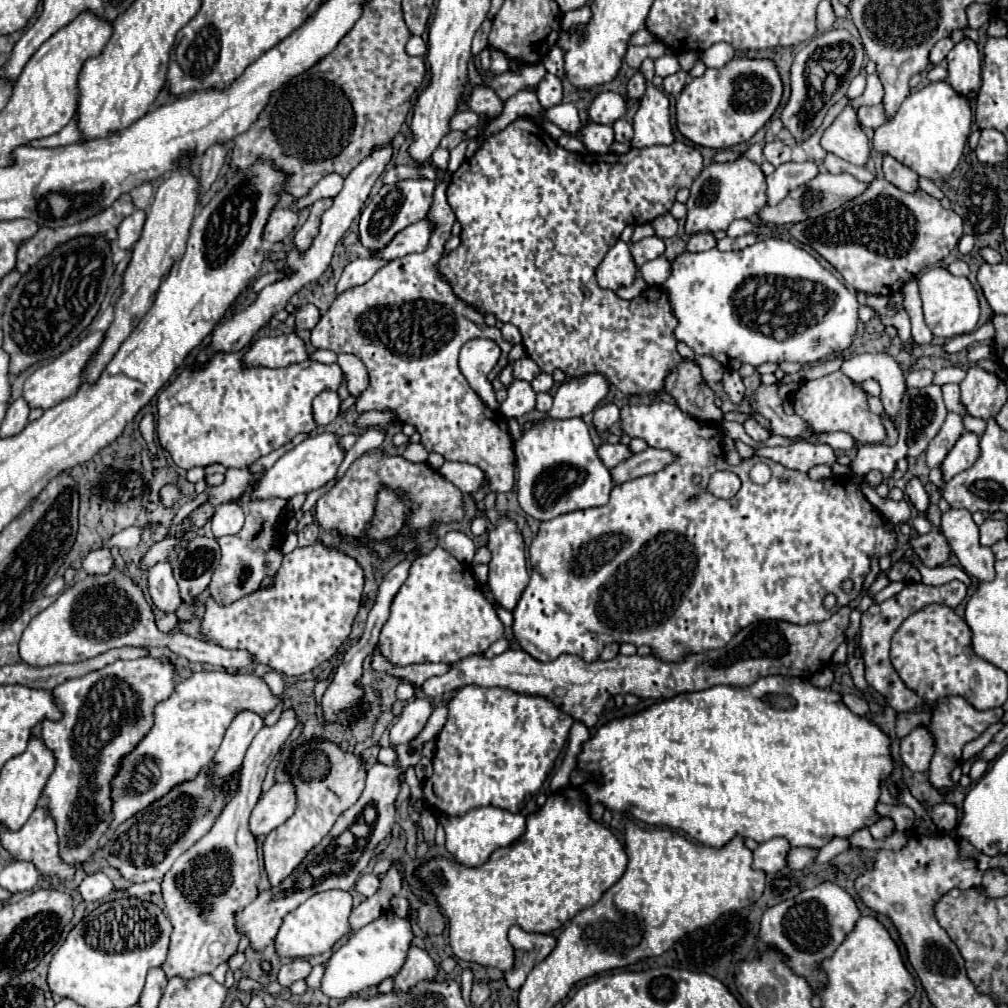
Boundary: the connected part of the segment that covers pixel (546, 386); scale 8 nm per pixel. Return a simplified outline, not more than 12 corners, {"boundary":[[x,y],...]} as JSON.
{"boundary":[[538,374],[530,384],[532,390],[548,392],[554,380],[550,374]]}

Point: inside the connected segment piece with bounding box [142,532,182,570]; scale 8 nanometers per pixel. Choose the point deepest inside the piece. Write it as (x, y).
(161, 551)

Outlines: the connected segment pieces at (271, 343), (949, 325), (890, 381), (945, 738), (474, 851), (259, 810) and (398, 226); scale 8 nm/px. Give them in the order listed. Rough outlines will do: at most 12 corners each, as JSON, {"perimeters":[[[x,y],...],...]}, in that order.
{"perimeters":[[[292,332],[254,340],[244,368],[304,362],[308,350]],[[946,268],[920,278],[926,324],[938,338],[970,334],[980,318],[968,278]],[[860,354],[840,370],[850,380],[878,380],[880,400],[896,426],[906,390],[890,354]],[[962,696],[932,708],[930,782],[952,788],[950,772],[964,744],[1002,718],[976,710]],[[492,806],[436,816],[446,850],[484,864],[526,830],[526,818]],[[274,784],[250,816],[254,836],[266,836],[296,808],[296,788]],[[434,180],[386,184],[362,208],[360,242],[376,252],[426,218]]]}

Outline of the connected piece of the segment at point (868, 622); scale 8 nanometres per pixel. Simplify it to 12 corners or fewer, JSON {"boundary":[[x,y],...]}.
{"boundary":[[960,580],[906,582],[872,604],[860,622],[864,678],[886,706],[908,714],[924,706],[890,664],[900,624],[928,604],[956,608]]}

